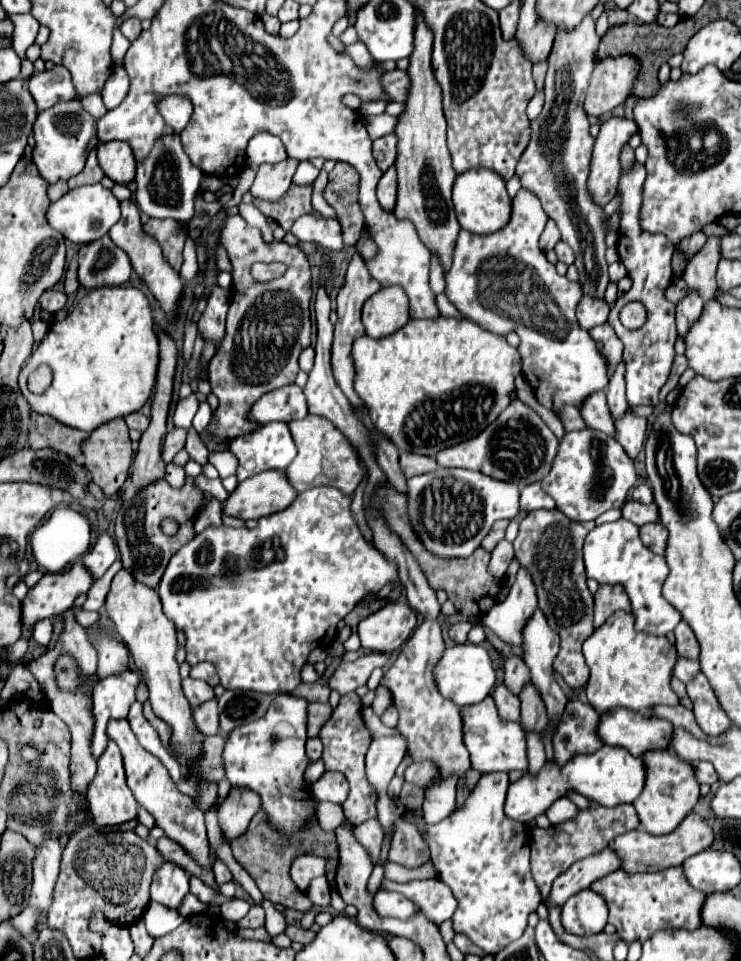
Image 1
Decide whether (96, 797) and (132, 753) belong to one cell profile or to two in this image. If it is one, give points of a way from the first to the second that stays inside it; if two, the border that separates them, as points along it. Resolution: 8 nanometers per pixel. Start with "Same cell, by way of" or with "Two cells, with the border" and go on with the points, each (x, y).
Two cells, with the border (110, 740), (118, 745), (118, 750), (120, 750), (122, 755), (127, 785), (133, 792), (139, 807)

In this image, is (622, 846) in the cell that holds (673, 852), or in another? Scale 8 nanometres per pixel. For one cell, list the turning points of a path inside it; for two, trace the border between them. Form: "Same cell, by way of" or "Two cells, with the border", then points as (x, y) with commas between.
Same cell, by way of (648, 842)

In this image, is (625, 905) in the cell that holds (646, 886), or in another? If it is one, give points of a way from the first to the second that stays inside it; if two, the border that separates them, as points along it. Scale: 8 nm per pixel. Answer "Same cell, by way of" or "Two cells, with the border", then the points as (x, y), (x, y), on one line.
Same cell, by way of (634, 895)

